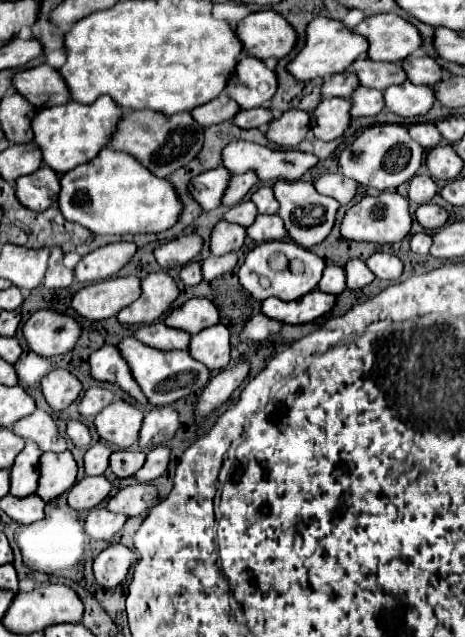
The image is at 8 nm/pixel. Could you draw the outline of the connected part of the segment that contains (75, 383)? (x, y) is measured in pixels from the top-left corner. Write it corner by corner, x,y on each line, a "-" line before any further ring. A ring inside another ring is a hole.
55,369
41,379
41,393
51,409
61,411
69,407
81,391
81,383
67,369

